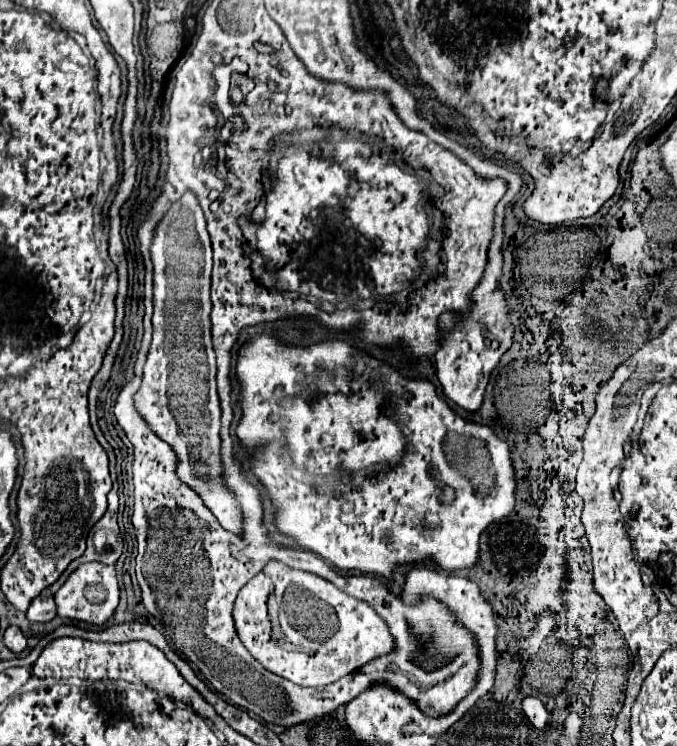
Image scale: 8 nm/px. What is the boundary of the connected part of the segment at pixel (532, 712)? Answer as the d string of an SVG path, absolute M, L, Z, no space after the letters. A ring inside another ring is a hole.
M527 696L527 698L523 700L523 712L525 712L525 716L529 718L529 722L531 722L537 730L543 730L543 728L547 726L549 712L545 710L545 706L541 704L539 698Z

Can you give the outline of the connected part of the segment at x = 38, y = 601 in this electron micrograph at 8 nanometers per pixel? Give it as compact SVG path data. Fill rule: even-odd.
M64 571L53 586L45 588L45 592L33 600L33 604L31 604L29 610L27 610L27 618L29 618L31 622L49 622L49 620L53 620L53 618L57 616L53 596L55 596L55 592L63 586L69 575L70 574Z

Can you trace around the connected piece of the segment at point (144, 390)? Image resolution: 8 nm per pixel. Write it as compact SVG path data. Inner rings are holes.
M185 192L159 220L153 242L151 242L151 260L153 260L153 340L149 346L147 362L143 368L143 380L139 390L133 396L133 406L137 414L145 420L145 424L157 434L163 442L167 442L173 452L177 454L177 470L181 482L185 482L203 504L211 510L217 522L233 534L243 532L243 512L227 488L223 480L223 464L221 464L221 406L217 396L215 384L215 356L211 346L211 300L209 300L209 286L211 286L211 240L205 228L205 218L199 206L199 200L193 192Z

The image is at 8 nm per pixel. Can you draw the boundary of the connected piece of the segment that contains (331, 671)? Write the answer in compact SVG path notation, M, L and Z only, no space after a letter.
M269 560L261 574L241 588L233 618L239 638L253 658L299 686L333 684L395 648L385 620L367 602L341 592L317 574L291 568L279 560Z

